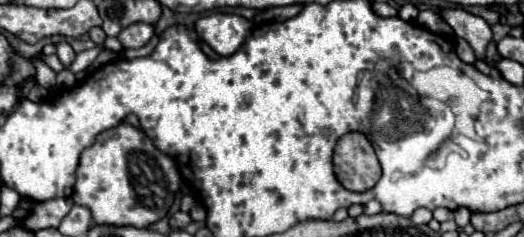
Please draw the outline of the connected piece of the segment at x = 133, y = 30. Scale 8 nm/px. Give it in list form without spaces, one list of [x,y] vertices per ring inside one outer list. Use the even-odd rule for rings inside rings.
[[[135,23],[129,25],[127,29],[123,29],[123,33],[119,33],[119,41],[123,43],[123,47],[131,47],[131,49],[139,49],[143,47],[151,37],[153,37],[153,25],[149,23]]]

